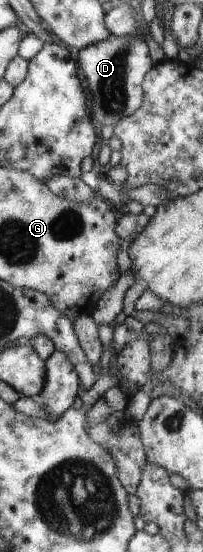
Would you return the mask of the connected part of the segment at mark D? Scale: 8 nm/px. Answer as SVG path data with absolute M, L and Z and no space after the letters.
M109 36L101 42L84 46L77 54L77 64L85 74L91 92L91 116L101 126L115 126L143 104L142 85L153 68L149 47L143 38Z

